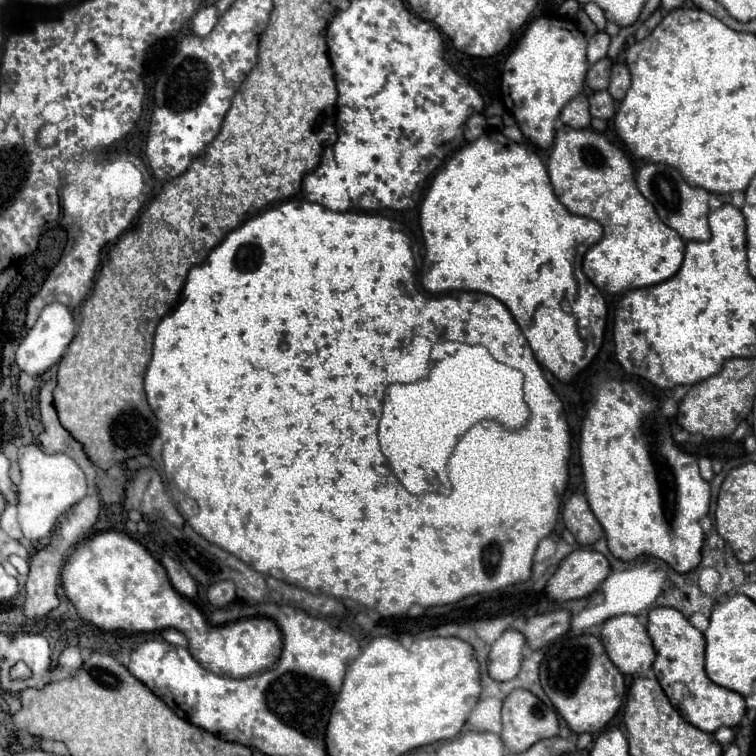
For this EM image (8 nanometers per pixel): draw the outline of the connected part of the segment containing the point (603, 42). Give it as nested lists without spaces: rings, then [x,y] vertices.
[[[598,32],[588,40],[588,64],[596,64],[608,54],[610,36],[606,32]]]

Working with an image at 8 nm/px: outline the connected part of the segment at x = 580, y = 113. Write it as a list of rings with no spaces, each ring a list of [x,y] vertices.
[[[584,94],[572,98],[560,112],[560,120],[572,128],[590,128],[592,116],[588,110],[588,98]]]

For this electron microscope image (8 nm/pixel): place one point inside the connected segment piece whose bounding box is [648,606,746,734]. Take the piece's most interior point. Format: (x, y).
(679, 666)

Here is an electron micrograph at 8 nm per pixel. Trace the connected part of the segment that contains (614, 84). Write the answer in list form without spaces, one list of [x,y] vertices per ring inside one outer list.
[[[616,62],[614,68],[612,68],[612,78],[610,78],[608,92],[612,94],[614,100],[620,102],[624,98],[624,94],[628,92],[628,86],[630,86],[630,72],[628,72],[626,64]]]

